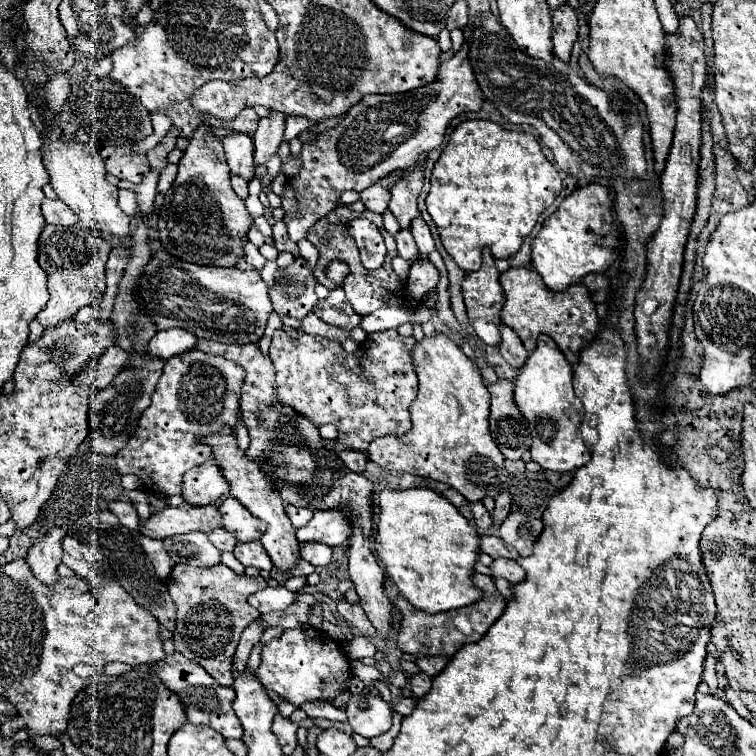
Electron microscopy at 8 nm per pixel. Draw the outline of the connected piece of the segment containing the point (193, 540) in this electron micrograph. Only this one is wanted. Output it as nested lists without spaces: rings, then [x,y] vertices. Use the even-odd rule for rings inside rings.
[[[201,532],[169,536],[163,540],[163,544],[175,564],[211,568],[211,566],[217,566],[221,560],[221,552],[209,542],[207,534],[201,534]]]

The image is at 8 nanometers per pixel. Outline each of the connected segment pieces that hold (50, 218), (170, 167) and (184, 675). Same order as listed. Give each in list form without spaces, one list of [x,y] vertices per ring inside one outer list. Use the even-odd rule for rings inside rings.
[[[45,198],[43,204],[41,204],[41,212],[43,212],[43,218],[45,218],[47,224],[73,226],[73,224],[79,222],[77,220],[77,214],[65,202],[61,202],[59,198],[55,198],[55,200]]]
[[[167,164],[167,166],[163,168],[163,172],[161,172],[161,176],[159,176],[159,186],[157,186],[157,190],[165,194],[165,192],[171,188],[171,184],[173,184],[173,180],[175,180],[175,174],[177,174],[177,166],[175,166],[175,164]]]
[[[179,652],[165,656],[165,660],[154,664],[154,669],[159,678],[163,680],[163,684],[177,692],[179,700],[185,706],[187,712],[187,720],[191,724],[203,724],[213,728],[215,732],[219,732],[223,738],[239,738],[241,736],[241,722],[237,720],[235,712],[233,712],[233,700],[235,700],[235,690],[221,686],[217,680],[213,680],[199,664],[193,664],[191,660],[187,660],[185,656],[181,656]]]

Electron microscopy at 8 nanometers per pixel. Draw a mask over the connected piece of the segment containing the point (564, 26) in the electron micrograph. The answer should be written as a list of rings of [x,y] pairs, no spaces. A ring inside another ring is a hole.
[[[561,6],[553,10],[553,44],[555,44],[555,56],[559,60],[569,62],[573,42],[577,40],[577,14],[571,6]]]

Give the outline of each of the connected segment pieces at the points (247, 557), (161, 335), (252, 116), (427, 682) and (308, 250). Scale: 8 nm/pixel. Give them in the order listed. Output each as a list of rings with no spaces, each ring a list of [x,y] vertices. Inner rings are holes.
[[[259,540],[253,542],[239,542],[237,548],[233,550],[233,556],[243,564],[243,566],[253,566],[257,570],[271,570],[273,564],[269,560],[269,554],[265,552],[263,544]]]
[[[159,330],[155,334],[155,338],[149,342],[149,356],[159,356],[163,360],[175,356],[175,354],[183,354],[191,348],[195,348],[197,338],[191,332],[185,330]]]
[[[247,106],[247,108],[241,110],[241,114],[237,118],[231,120],[231,130],[235,130],[235,132],[255,132],[257,120],[259,120],[257,112],[251,106]]]
[[[419,672],[409,678],[409,686],[417,698],[423,698],[431,690],[431,678],[425,672]]]
[[[306,238],[300,240],[297,245],[301,256],[307,260],[307,264],[309,264],[309,268],[313,274],[313,270],[315,269],[319,258],[317,248],[315,248],[315,246],[313,246],[313,244],[311,244],[311,242],[309,242]]]

